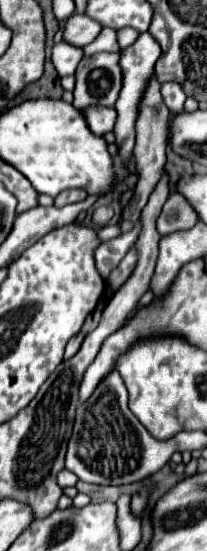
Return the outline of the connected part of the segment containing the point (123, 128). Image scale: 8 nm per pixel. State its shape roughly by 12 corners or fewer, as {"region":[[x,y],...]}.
{"region":[[142,33],[120,51],[116,145],[124,163],[136,141],[136,111],[160,45]]}

